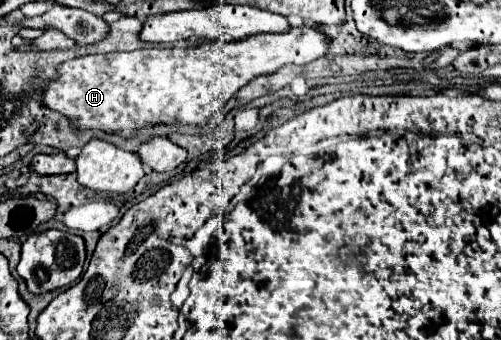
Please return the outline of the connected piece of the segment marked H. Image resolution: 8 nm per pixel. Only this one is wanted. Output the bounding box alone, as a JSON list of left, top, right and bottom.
[43,26,331,136]

